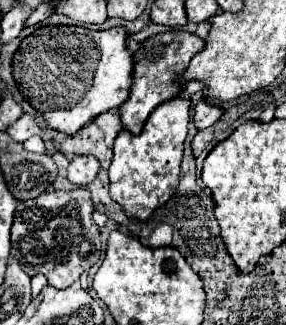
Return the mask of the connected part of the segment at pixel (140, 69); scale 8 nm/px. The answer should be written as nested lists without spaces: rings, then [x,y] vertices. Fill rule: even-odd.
[[[182,30],[162,32],[162,34],[156,34],[156,36],[150,36],[148,40],[144,40],[140,44],[140,48],[132,56],[134,58],[134,70],[132,70],[130,96],[118,108],[118,116],[120,116],[120,122],[122,122],[124,130],[128,130],[132,134],[140,134],[146,118],[150,116],[150,112],[158,104],[162,104],[164,100],[170,100],[178,94],[180,86],[176,84],[176,76],[184,74],[190,58],[202,46],[204,46],[204,40],[200,40],[198,36],[194,36],[190,32],[182,32]]]

